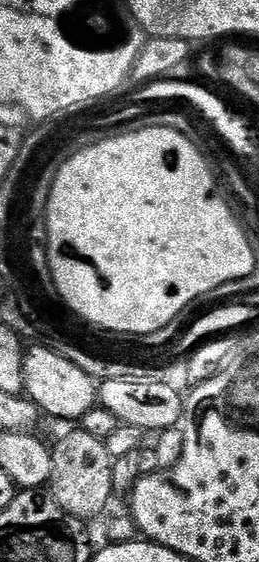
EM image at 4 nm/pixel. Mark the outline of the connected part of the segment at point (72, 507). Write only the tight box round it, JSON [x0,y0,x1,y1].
[48,428,115,520]

